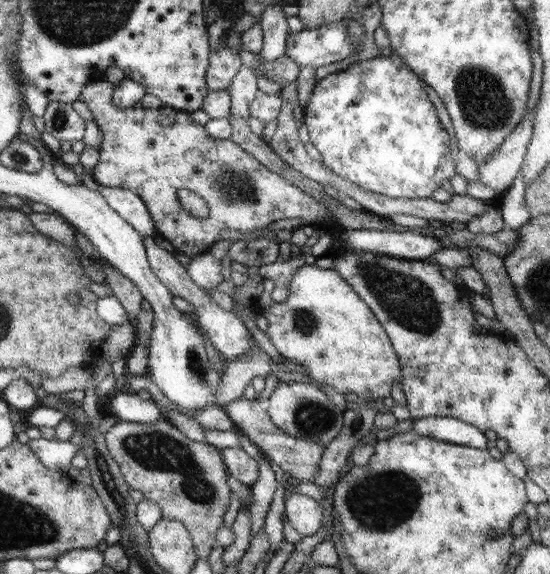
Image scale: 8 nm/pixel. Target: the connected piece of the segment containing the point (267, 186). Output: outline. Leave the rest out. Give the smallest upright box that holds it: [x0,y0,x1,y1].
[80,81,336,257]

